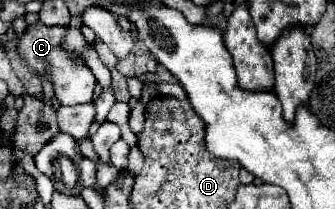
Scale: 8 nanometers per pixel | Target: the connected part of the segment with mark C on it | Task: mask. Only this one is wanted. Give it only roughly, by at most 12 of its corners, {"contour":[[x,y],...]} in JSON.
{"contour":[[42,21],[16,39],[18,57],[52,81],[62,105],[90,103],[94,73],[64,49],[68,29]]}

